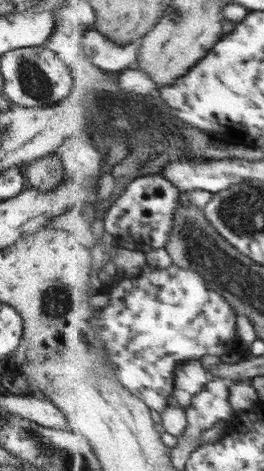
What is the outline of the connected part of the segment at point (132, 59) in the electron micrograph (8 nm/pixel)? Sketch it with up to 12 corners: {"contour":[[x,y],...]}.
{"contour":[[86,30],[90,61],[112,73],[138,67],[140,42],[120,46]]}

